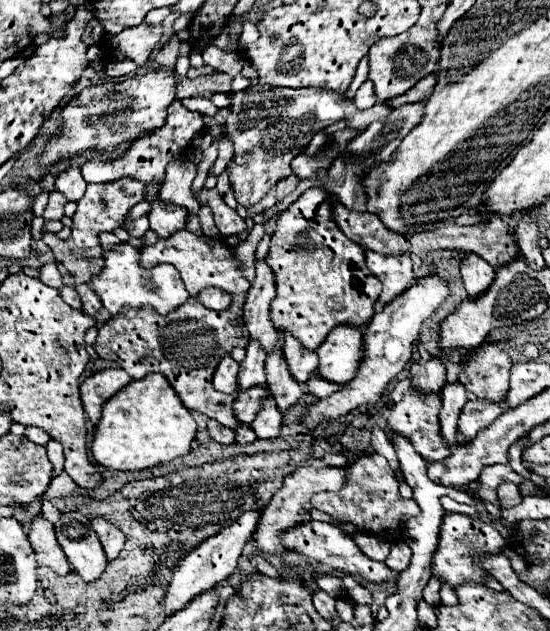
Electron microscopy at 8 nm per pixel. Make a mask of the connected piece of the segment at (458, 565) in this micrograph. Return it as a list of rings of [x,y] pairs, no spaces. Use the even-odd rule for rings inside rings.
[[[448,512],[444,516],[444,524],[440,530],[440,546],[434,554],[434,566],[432,574],[438,576],[444,584],[460,586],[464,582],[484,582],[484,576],[488,576],[474,560],[484,556],[494,556],[502,550],[502,542],[506,542],[498,530],[494,530],[490,524],[482,522],[480,518],[470,518],[464,514]]]

